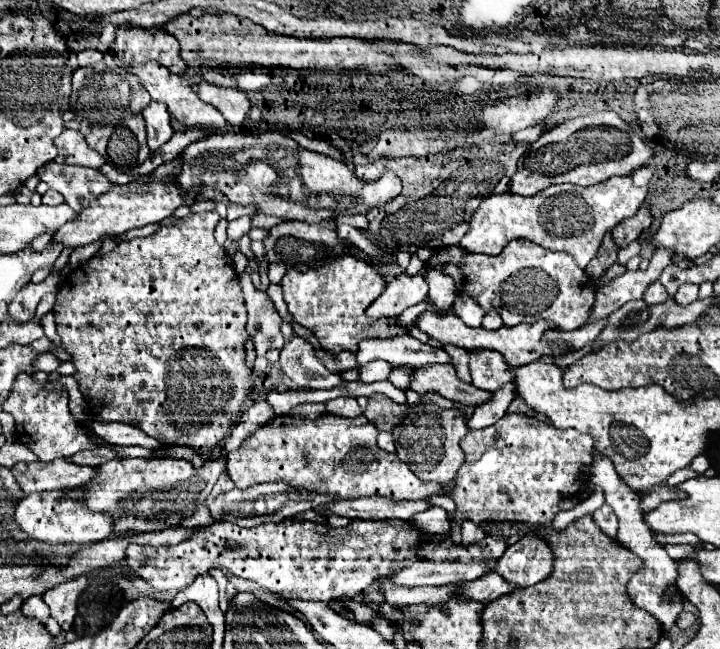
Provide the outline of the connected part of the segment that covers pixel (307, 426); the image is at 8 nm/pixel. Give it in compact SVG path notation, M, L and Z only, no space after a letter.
M322 414L314 420L278 416L228 454L228 474L240 490L254 484L284 480L290 486L300 486L342 500L374 494L390 500L422 500L446 492L434 482L418 480L396 454L378 448L376 432L376 426L372 426L364 414L356 418Z

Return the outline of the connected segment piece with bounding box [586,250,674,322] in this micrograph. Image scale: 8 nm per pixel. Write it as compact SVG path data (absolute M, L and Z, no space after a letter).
M656 250L649 260L646 270L636 270L636 272L626 272L612 282L608 282L604 288L596 292L596 302L592 306L592 312L586 322L596 322L602 318L608 318L608 314L616 312L622 304L630 300L642 300L644 290L658 280L660 272L664 266L670 264L672 250Z

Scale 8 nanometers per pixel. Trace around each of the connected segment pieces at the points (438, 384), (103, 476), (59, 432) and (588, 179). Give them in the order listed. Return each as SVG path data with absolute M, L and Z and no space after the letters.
M452 364L418 368L414 372L414 378L408 388L416 390L420 394L434 390L434 392L442 394L444 398L448 398L456 404L466 404L466 406L480 406L492 398L492 392L476 390L472 384L460 382Z
M122 458L122 460L110 460L106 464L94 466L94 476L64 494L64 498L72 498L74 502L90 508L92 512L106 512L114 520L114 534L122 534L126 530L132 532L154 532L178 526L184 518L192 516L200 504L206 502L208 494L212 492L218 476L226 470L226 458L218 460L206 460L202 468L194 468L188 460L176 460L176 458Z
M20 372L16 376L16 382L12 384L12 390L4 402L4 412L14 416L16 422L16 440L26 444L38 460L52 460L60 456L72 456L80 450L96 448L96 442L90 440L84 432L78 420L68 410L68 394L58 384L56 390L52 390L50 384L38 384L26 374Z
M616 112L580 116L546 130L534 144L530 144L530 150L524 152L516 174L512 176L510 192L532 196L552 184L600 184L612 176L634 172L644 166L652 154L654 150L648 146L648 140L638 136Z

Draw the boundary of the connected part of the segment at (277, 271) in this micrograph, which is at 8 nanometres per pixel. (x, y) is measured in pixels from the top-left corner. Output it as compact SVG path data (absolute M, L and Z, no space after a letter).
M283 262L271 263L268 267L268 278L271 283L280 284L287 271L286 264Z

